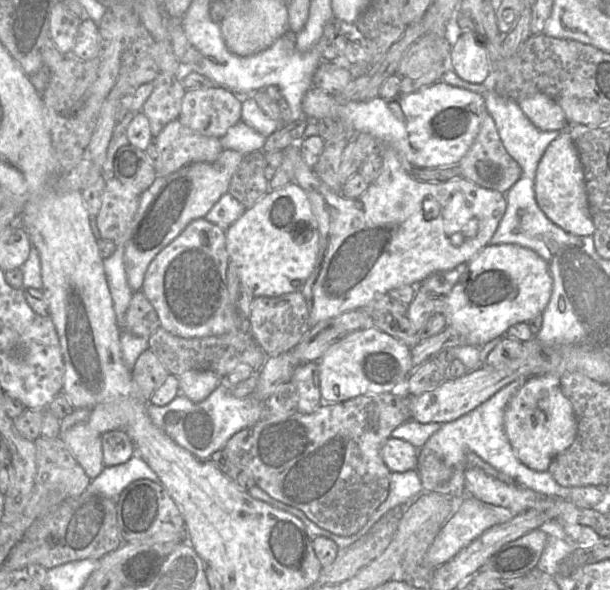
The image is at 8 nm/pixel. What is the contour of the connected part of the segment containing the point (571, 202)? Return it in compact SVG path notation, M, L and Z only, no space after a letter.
M569 133L557 137L545 150L536 170L534 190L538 206L553 223L574 235L590 236L594 233L584 173Z

